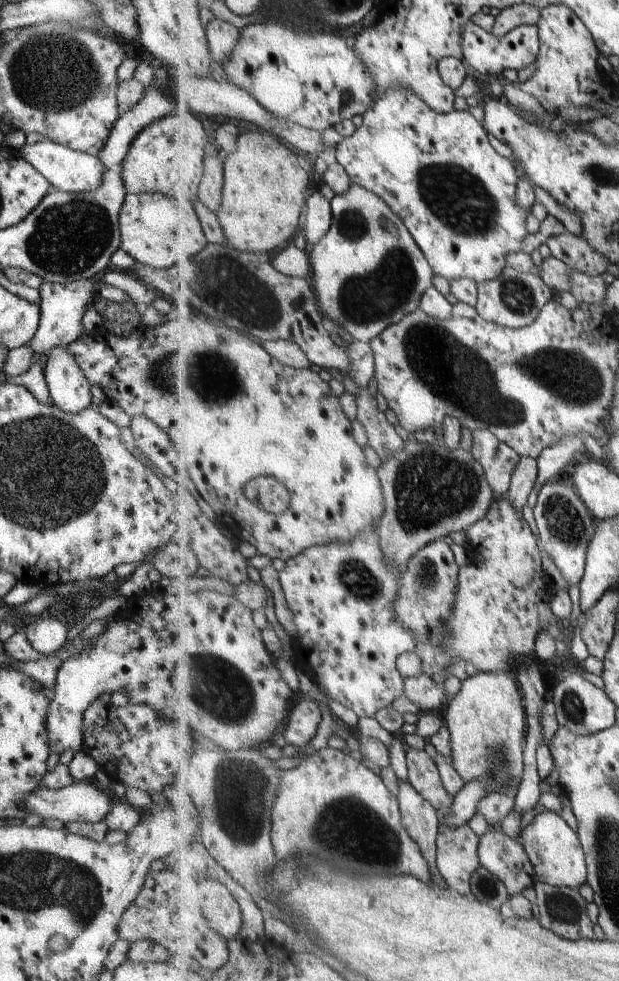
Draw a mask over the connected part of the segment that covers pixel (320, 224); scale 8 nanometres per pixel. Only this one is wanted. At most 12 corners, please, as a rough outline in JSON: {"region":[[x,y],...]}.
{"region":[[315,191],[303,222],[309,247],[331,230],[331,202]]}

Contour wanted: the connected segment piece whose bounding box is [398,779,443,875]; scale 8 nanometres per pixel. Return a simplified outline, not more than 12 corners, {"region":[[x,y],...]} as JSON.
{"region":[[398,781],[408,833],[438,872],[438,810],[410,781]]}

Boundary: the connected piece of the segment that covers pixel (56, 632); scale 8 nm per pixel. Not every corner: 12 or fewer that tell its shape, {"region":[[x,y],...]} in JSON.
{"region":[[28,619],[25,638],[48,655],[63,645],[66,628],[57,619]]}

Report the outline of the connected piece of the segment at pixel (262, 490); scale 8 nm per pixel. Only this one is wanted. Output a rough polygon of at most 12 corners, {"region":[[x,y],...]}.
{"region":[[257,478],[246,486],[247,498],[278,518],[292,494],[275,478]]}

